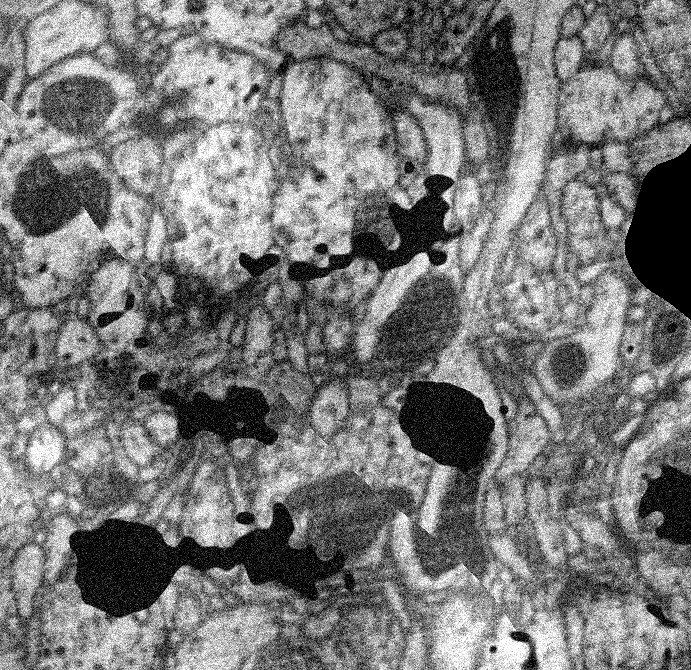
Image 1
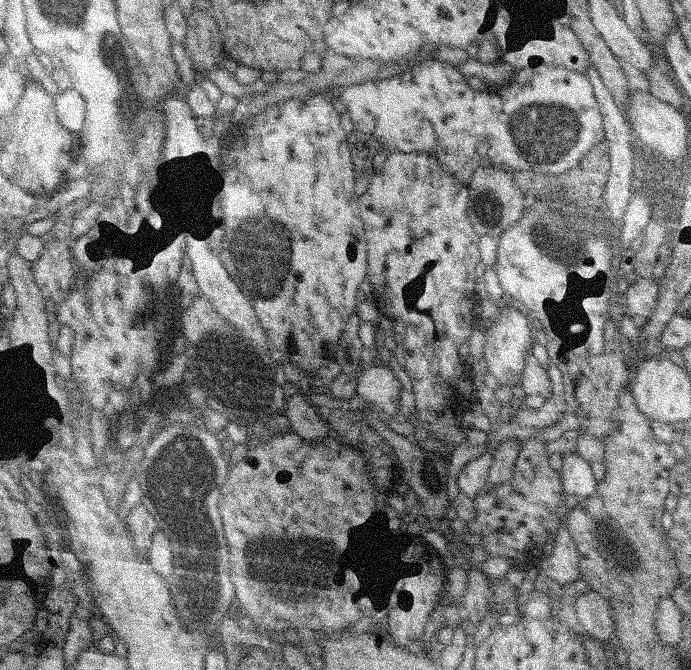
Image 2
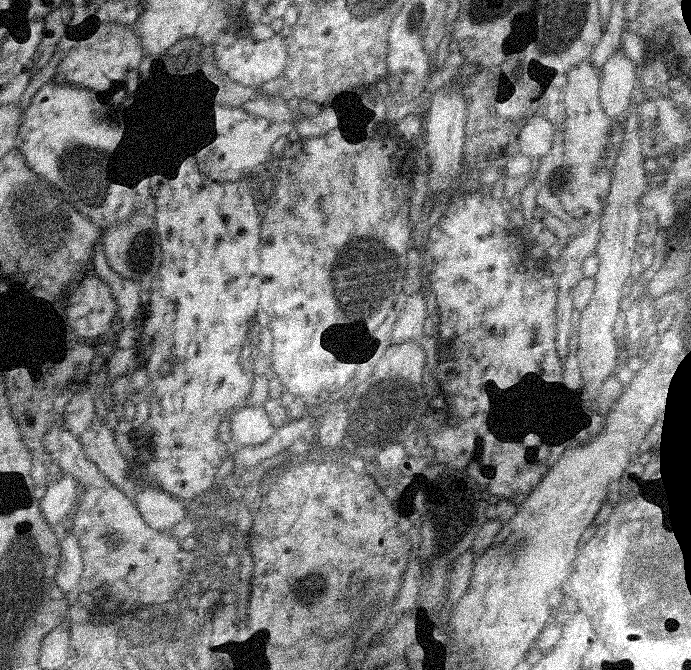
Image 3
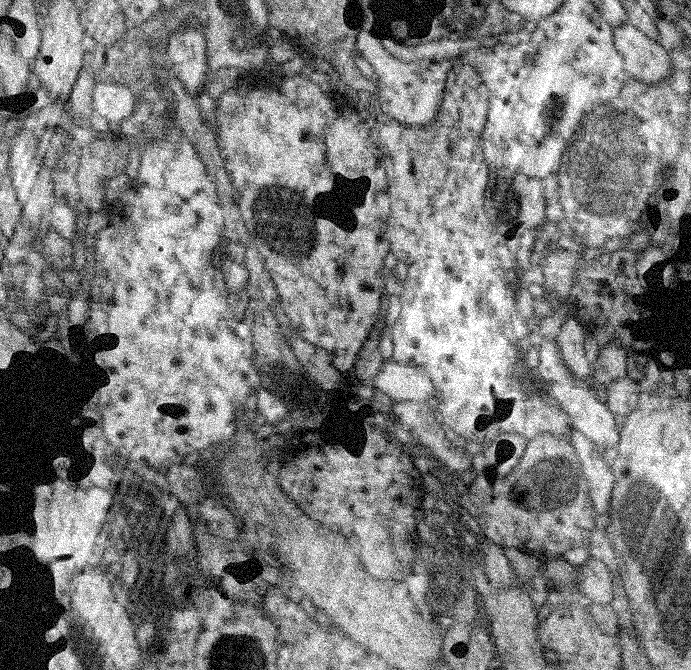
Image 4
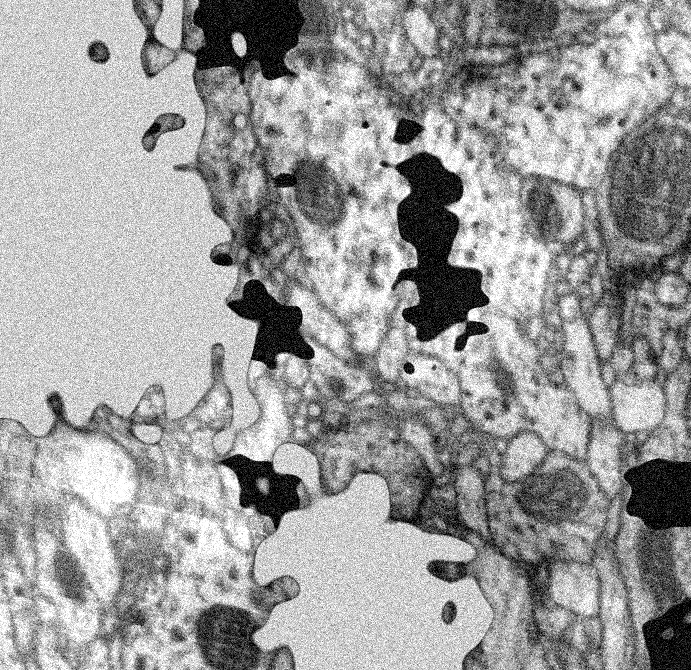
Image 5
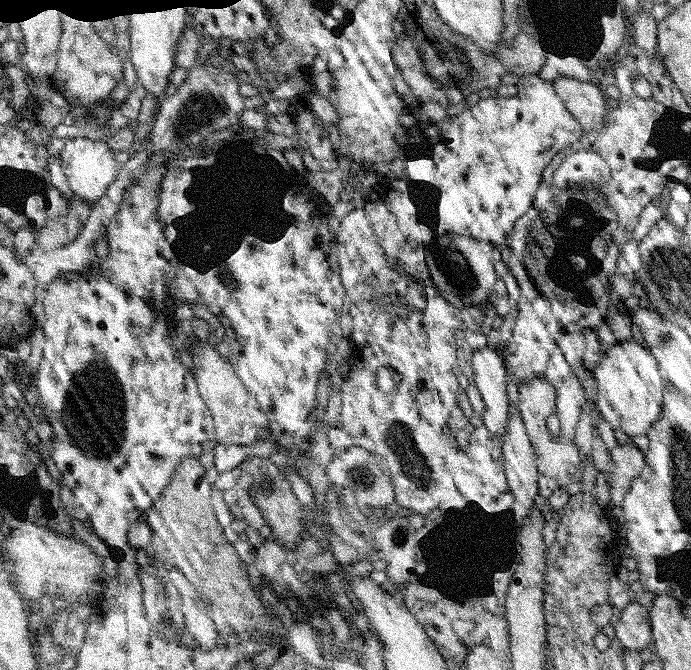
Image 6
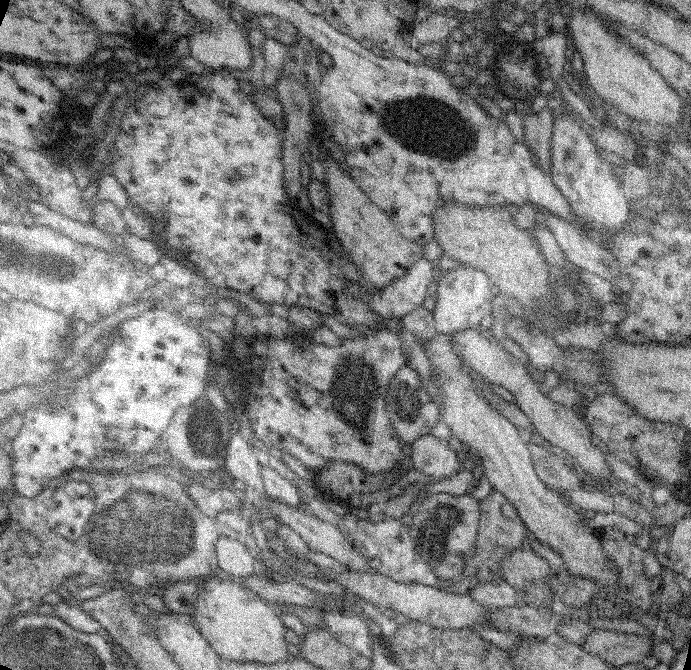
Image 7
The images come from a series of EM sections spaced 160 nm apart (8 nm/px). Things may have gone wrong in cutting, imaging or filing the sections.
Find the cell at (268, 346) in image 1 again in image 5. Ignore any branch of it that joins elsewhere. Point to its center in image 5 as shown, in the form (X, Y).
(428, 375)

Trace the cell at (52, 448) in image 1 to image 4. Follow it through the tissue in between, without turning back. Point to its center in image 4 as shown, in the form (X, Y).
(589, 416)

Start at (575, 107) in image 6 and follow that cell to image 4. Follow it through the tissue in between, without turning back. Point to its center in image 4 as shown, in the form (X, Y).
(646, 61)

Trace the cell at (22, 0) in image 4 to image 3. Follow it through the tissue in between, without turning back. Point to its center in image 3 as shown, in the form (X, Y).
(616, 77)

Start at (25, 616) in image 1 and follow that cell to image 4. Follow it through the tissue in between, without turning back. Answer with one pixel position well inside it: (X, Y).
(595, 581)

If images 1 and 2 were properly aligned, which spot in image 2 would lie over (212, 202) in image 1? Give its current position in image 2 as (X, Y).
(422, 232)

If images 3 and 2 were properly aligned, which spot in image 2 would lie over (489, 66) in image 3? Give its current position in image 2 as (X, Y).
(131, 40)

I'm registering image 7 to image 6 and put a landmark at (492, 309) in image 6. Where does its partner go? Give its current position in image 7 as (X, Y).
(229, 479)

